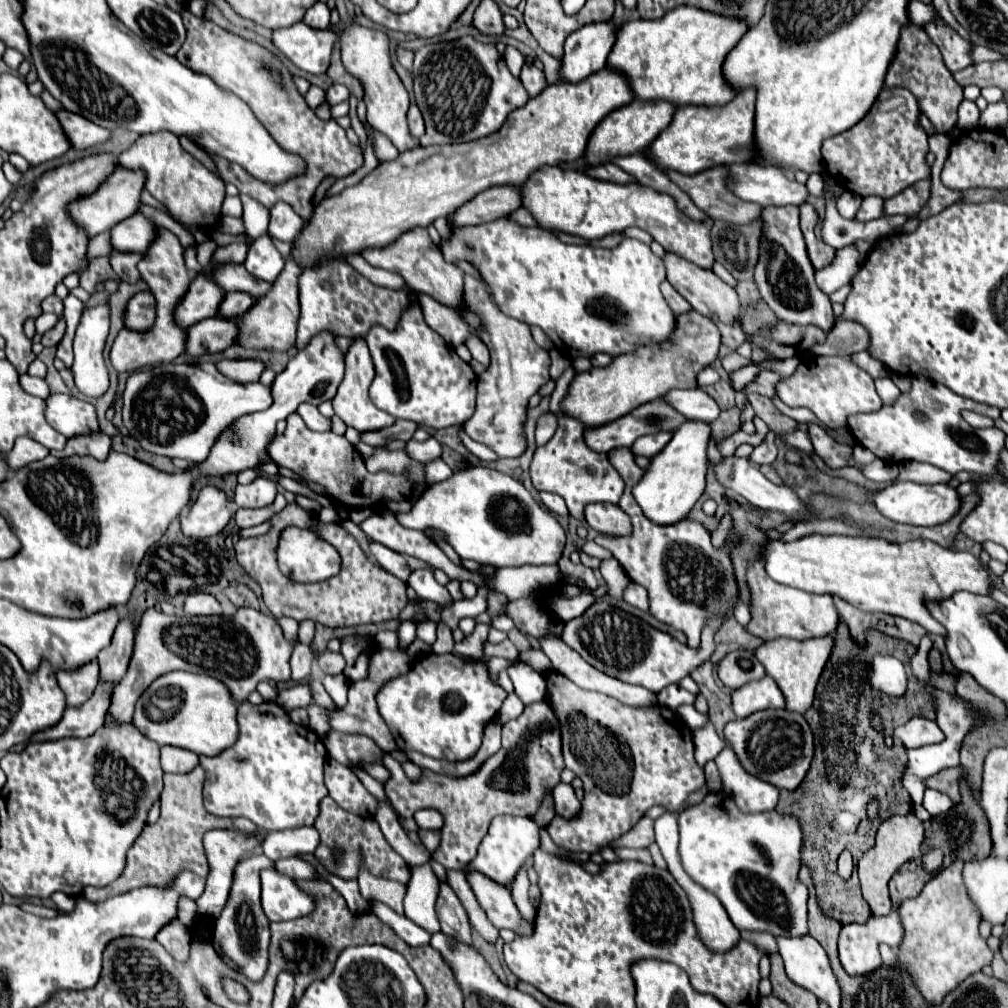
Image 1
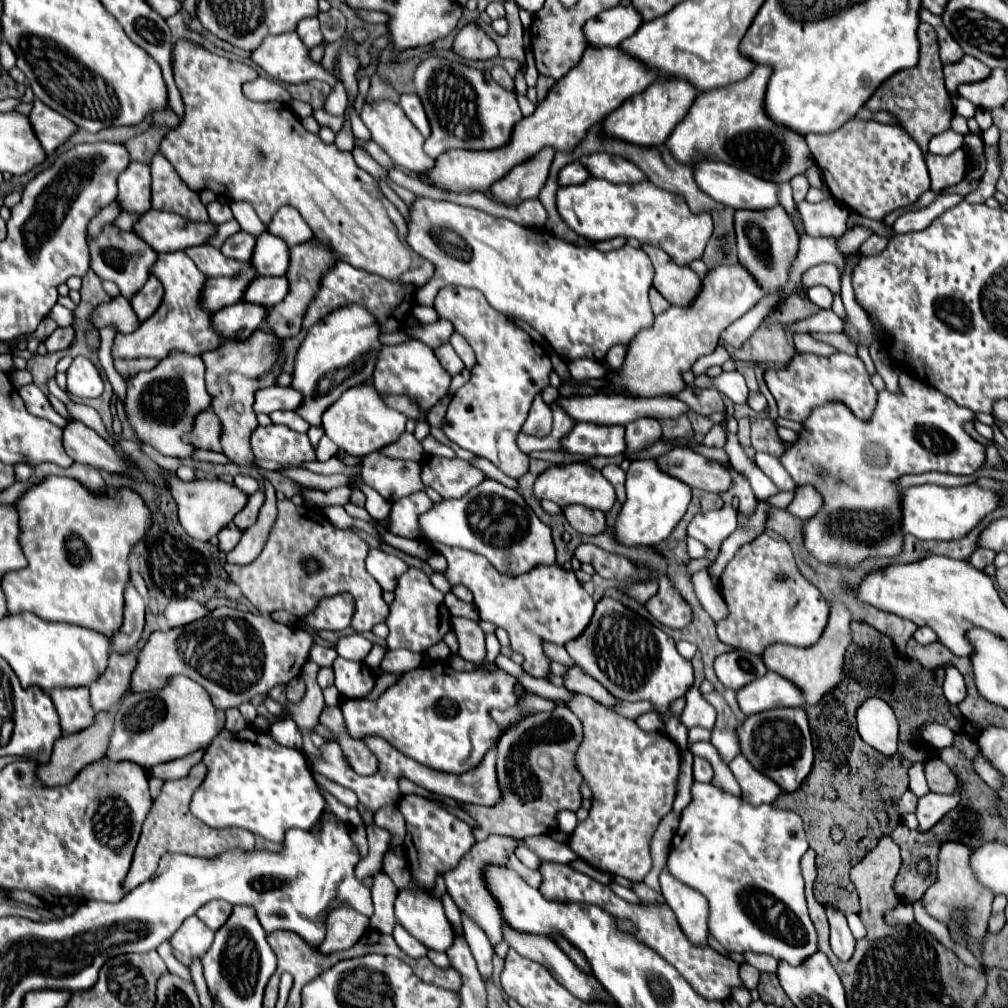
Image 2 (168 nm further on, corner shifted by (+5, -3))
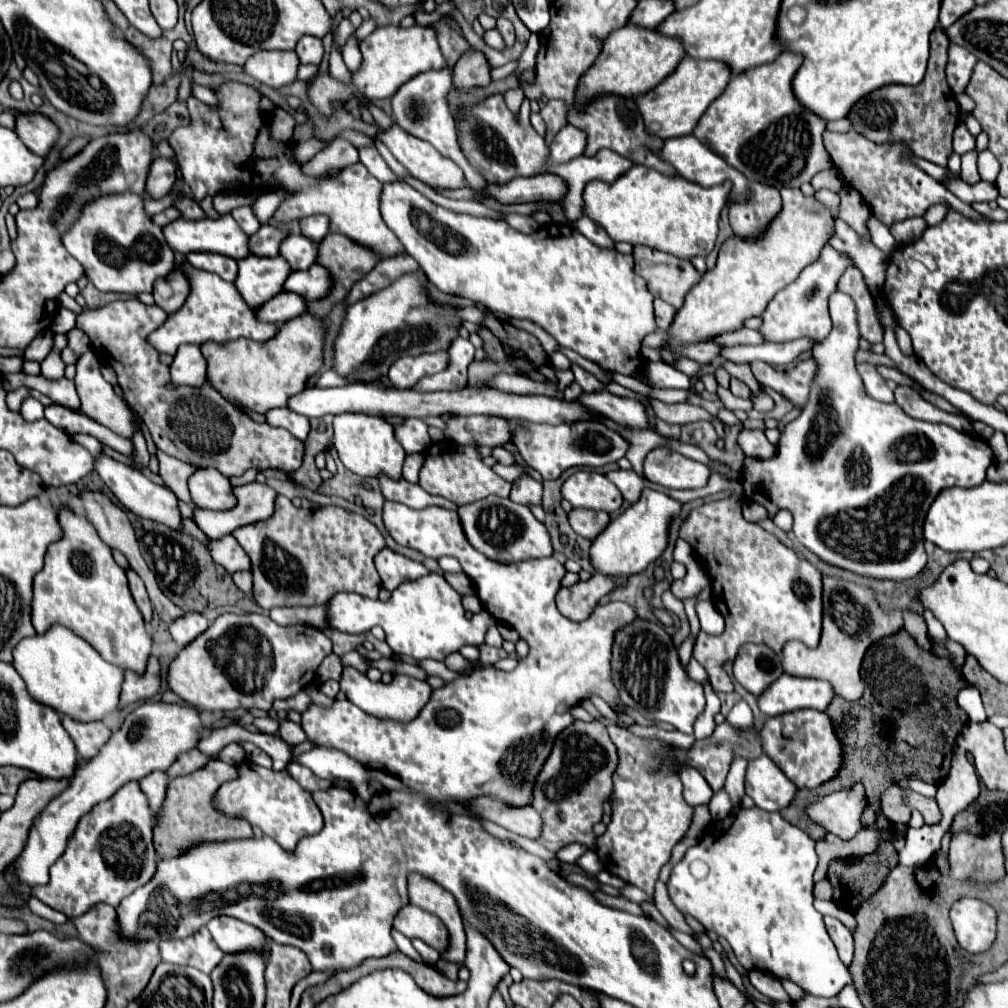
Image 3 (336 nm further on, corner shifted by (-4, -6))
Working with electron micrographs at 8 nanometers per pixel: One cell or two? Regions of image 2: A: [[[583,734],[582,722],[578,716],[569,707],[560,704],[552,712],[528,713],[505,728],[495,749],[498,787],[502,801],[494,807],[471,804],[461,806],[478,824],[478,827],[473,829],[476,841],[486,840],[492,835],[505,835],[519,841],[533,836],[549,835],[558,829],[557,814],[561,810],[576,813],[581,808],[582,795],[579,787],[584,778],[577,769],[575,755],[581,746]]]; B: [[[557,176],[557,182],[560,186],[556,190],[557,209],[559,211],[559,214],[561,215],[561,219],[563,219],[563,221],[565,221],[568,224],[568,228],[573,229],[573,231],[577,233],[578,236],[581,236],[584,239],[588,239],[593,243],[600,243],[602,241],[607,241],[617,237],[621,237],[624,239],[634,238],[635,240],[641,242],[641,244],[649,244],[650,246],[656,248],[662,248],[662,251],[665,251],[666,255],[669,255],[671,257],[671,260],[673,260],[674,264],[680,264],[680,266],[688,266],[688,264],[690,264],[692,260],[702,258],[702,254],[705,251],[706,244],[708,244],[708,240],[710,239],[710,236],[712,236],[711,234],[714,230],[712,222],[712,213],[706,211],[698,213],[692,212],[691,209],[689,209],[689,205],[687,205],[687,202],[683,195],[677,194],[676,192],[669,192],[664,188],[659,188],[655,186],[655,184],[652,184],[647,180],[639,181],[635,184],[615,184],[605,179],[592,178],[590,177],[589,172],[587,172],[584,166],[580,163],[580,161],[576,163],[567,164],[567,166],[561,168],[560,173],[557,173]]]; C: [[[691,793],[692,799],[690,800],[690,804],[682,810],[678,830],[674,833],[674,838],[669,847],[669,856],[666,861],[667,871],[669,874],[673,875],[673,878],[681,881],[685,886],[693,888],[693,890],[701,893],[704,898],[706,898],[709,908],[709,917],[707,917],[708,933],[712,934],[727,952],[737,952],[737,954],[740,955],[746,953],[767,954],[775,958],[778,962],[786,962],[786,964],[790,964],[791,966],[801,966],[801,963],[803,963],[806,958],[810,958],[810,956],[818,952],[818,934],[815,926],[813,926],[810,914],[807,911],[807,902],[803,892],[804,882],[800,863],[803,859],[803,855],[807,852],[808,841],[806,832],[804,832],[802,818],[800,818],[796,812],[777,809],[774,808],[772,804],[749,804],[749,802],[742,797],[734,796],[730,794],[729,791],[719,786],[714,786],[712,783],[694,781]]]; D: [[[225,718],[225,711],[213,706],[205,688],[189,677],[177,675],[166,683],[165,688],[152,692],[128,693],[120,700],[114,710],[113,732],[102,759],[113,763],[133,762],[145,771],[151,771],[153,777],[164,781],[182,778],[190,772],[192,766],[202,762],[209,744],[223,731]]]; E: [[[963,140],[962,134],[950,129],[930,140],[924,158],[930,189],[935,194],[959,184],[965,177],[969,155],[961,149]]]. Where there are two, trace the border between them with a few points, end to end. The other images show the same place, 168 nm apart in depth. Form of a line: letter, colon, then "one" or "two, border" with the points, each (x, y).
A: one
B: two, border (589, 177), (579, 183), (560, 187)
C: one
D: two, border (205, 749), (196, 749), (175, 759), (164, 761), (154, 765), (150, 770)
E: two, border (960, 149), (958, 148), (946, 155), (928, 151)

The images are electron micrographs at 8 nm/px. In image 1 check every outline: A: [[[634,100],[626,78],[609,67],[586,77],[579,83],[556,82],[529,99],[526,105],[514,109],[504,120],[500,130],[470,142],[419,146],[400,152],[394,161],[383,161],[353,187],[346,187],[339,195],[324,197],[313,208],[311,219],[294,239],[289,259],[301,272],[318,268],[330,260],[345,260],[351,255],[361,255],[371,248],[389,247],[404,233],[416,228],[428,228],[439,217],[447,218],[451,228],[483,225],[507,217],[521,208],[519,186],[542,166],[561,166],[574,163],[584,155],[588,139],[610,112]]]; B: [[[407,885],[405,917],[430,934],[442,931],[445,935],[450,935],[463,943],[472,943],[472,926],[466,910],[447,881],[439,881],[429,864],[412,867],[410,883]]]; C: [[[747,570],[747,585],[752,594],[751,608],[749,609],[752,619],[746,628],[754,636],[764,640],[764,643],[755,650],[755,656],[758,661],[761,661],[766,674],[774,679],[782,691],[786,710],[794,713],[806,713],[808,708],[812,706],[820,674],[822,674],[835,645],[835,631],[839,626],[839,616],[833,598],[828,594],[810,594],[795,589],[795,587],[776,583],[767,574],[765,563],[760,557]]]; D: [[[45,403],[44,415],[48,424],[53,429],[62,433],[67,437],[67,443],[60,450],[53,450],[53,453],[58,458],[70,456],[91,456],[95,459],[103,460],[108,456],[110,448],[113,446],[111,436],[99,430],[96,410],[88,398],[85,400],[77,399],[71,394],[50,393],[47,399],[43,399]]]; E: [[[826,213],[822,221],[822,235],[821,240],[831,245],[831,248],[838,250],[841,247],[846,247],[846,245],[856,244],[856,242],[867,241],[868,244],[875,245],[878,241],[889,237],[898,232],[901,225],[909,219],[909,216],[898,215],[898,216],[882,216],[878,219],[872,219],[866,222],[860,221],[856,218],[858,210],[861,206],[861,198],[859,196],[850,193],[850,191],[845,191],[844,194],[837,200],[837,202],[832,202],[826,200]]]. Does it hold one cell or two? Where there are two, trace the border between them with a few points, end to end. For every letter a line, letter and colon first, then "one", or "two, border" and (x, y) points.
A: two, border (518, 186), (510, 184), (490, 186), (458, 206), (448, 218)
B: two, border (439, 881), (434, 911), (441, 930)
C: two, border (834, 634), (830, 633), (825, 636), (804, 639), (777, 637), (764, 642)
D: two, border (98, 430), (82, 432), (67, 438)
E: two, border (836, 202), (836, 210), (841, 216), (854, 218)

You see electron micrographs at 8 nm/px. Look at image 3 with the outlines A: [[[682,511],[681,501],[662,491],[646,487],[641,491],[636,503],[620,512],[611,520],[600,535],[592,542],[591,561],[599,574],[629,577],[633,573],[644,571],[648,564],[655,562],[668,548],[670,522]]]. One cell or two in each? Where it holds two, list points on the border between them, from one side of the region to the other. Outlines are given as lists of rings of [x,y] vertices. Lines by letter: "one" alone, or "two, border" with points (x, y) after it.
A: one

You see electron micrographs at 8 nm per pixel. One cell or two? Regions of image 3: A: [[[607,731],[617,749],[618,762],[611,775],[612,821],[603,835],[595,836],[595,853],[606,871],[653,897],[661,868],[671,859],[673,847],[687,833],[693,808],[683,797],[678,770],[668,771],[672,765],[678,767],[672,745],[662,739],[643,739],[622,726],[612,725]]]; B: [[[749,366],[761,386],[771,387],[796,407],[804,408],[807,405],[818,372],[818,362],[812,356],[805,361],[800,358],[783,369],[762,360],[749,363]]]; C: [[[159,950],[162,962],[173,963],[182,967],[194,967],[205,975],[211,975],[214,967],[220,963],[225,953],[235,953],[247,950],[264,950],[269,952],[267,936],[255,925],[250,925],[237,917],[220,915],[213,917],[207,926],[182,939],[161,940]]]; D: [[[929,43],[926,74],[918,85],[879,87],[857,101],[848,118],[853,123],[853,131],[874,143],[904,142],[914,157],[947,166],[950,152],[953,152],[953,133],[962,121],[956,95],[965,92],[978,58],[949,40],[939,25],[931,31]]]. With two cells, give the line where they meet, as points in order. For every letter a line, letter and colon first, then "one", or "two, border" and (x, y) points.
A: one
B: one
C: two, border (207, 926), (213, 941), (225, 952)
D: two, border (949, 40), (944, 72), (949, 87), (956, 94)

